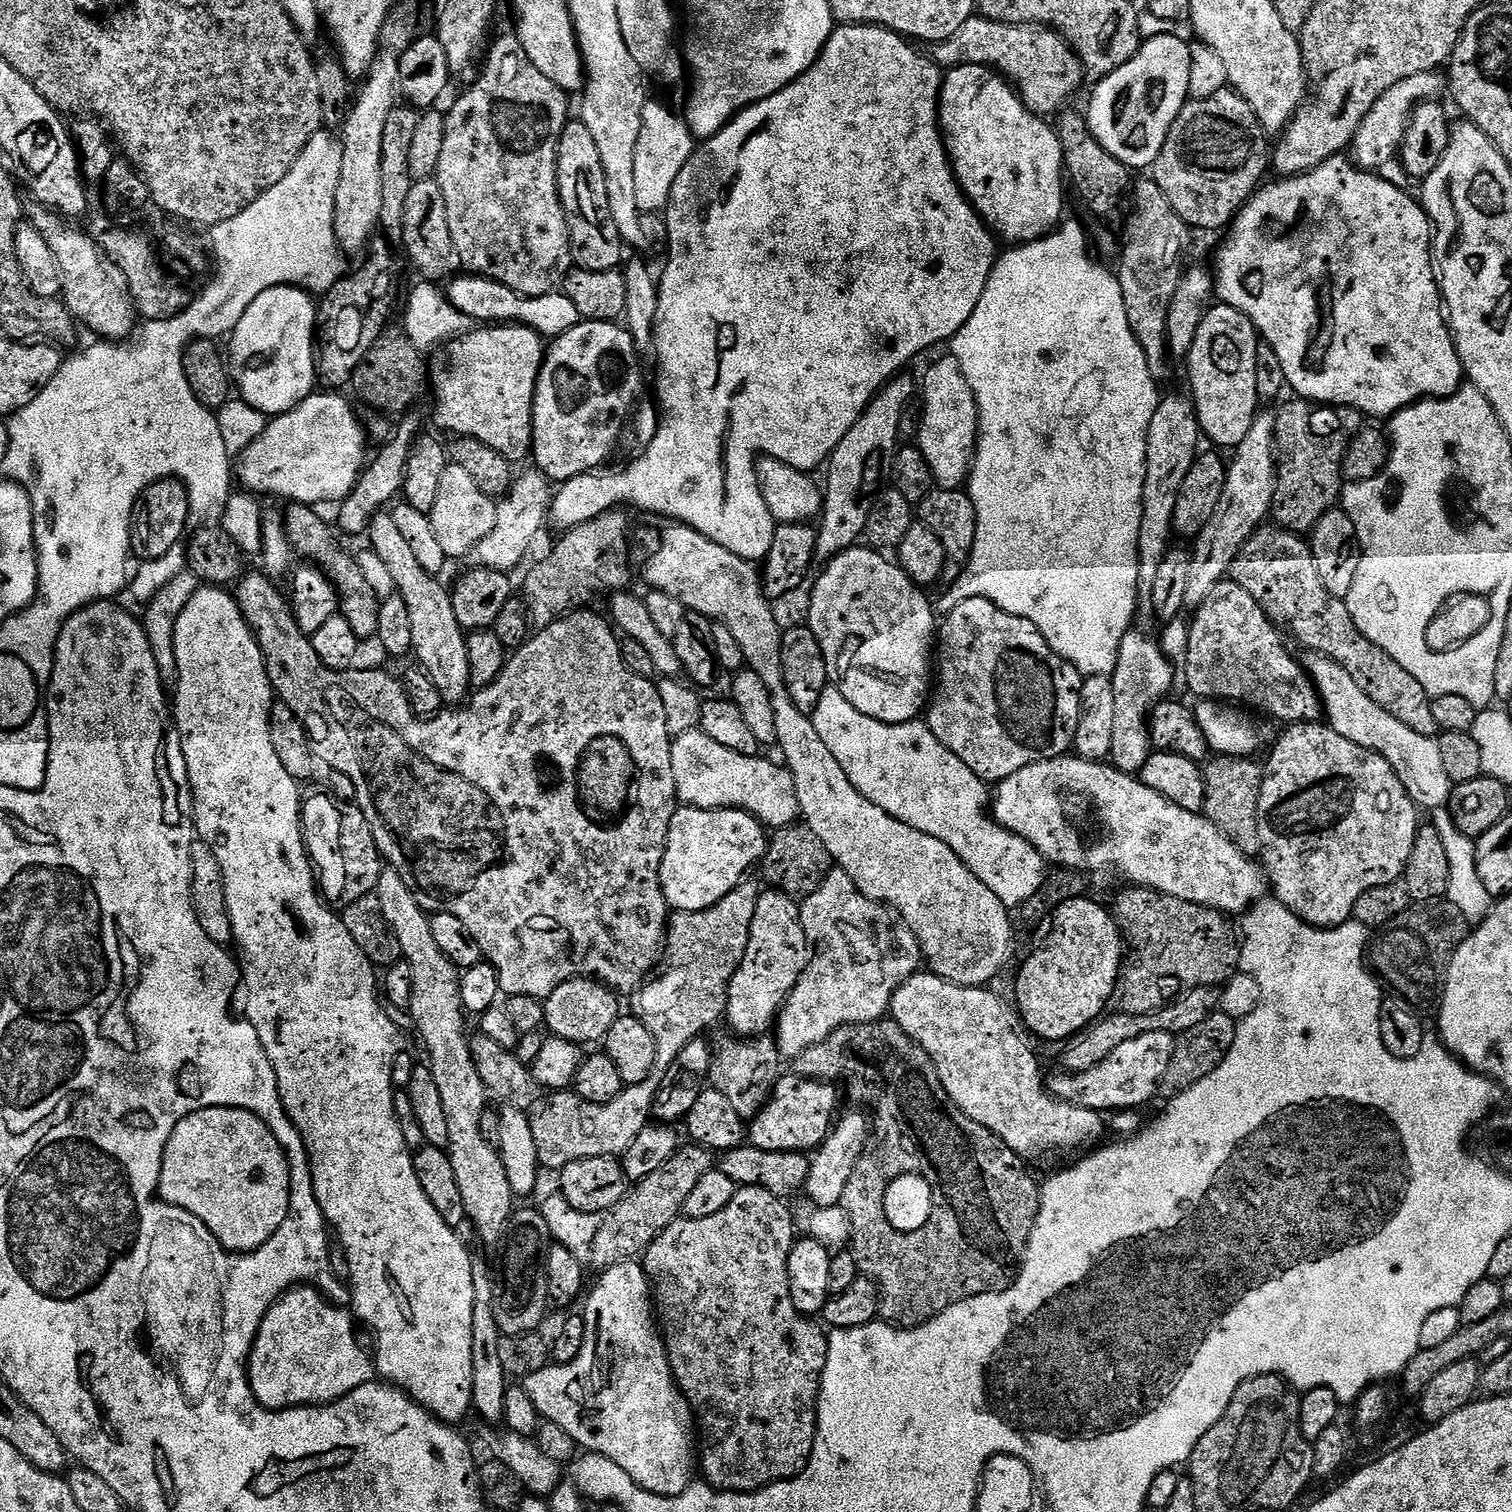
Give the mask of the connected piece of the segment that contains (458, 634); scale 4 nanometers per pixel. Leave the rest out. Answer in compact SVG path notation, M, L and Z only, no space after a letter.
M381 514L372 519L371 536L371 547L390 570L395 593L402 596L407 609L410 610L412 652L420 659L417 660L419 667L424 669L430 682L438 686L438 694L442 694L445 705L459 705L472 688L470 658L466 654L468 638L458 618L454 618L454 606L449 589L444 589L436 581L439 579L433 573L422 570L418 557L414 555L414 549L406 543L406 537L398 530L391 514Z

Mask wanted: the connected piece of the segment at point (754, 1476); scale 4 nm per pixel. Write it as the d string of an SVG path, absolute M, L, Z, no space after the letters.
M737 1187L734 1198L730 1198L730 1206L726 1206L726 1210L718 1210L718 1214L710 1214L710 1218L675 1220L670 1227L662 1230L662 1234L658 1234L658 1238L645 1250L642 1257L644 1273L648 1275L651 1287L654 1289L658 1324L662 1329L662 1339L672 1367L672 1377L676 1380L681 1394L687 1398L695 1423L703 1432L703 1479L722 1492L758 1492L761 1488L777 1484L780 1480L790 1480L804 1471L814 1450L816 1403L820 1400L820 1378L826 1370L829 1333L813 1317L802 1315L794 1306L794 1298L790 1298L788 1259L792 1253L792 1246L798 1239L798 1231L794 1223L793 1209L787 1208L784 1204L787 1203L781 1197L765 1188Z

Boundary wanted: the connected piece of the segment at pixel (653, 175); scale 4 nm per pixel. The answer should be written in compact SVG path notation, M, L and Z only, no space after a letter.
M649 102L642 110L642 132L638 134L638 150L634 150L634 183L641 213L667 209L670 190L674 190L674 182L693 151L694 137L683 115L675 116L666 105Z

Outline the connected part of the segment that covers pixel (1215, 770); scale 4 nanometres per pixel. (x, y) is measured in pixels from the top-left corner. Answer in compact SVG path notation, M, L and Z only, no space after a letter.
M1213 755L1203 765L1206 802L1203 815L1226 837L1242 854L1253 858L1260 855L1258 838L1258 802L1260 787L1264 781L1264 764L1252 756Z

